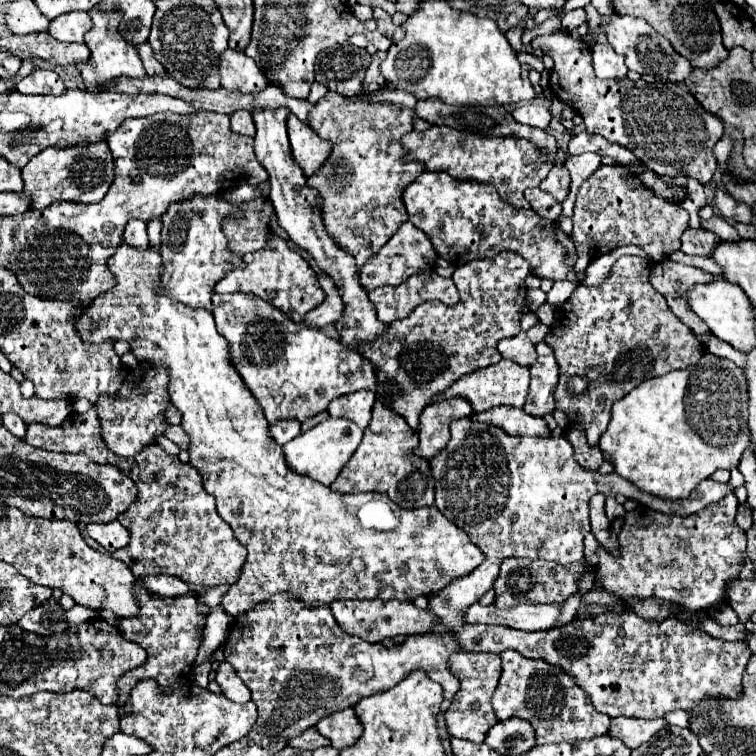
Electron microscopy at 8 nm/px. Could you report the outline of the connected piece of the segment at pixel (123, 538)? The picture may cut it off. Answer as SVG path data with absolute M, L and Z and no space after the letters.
M118 521L112 523L90 523L86 525L86 533L100 543L108 553L114 553L116 549L122 549L128 545L130 541L130 533L124 525L120 525Z

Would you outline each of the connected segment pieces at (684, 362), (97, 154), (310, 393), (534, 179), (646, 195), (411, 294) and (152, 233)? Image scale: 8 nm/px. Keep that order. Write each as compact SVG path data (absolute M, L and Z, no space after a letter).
M620 257L612 265L602 285L586 287L580 283L576 287L572 297L556 309L556 319L550 331L546 333L544 341L552 347L556 363L560 367L560 381L554 391L556 407L564 411L572 423L584 427L590 445L598 445L600 435L606 431L608 421L612 417L614 401L628 395L644 379L666 375L674 369L684 369L688 365L698 363L698 359L704 355L704 349L700 347L700 343L696 343L692 331L670 311L666 299L648 283L650 269L652 263L642 257Z
M106 143L82 145L56 149L48 147L40 155L32 157L30 163L22 169L24 193L32 199L32 209L46 209L54 201L78 201L78 203L96 203L100 201L112 179L114 179L114 159Z
M214 294L214 319L218 333L230 343L234 367L242 375L246 387L252 391L254 399L264 409L268 423L280 419L296 419L302 423L326 411L328 403L340 395L356 393L362 389L378 393L376 369L372 363L320 363L320 329L294 323L282 311L254 295Z
M430 127L424 133L412 131L402 137L402 147L408 151L404 161L422 161L430 171L446 171L456 179L472 179L490 183L496 187L498 195L516 207L530 209L524 199L528 187L538 187L556 163L554 155L546 153L542 147L520 137L480 137L474 133L462 133L448 127Z
M602 165L580 185L572 221L574 243L588 245L590 257L596 257L600 251L608 253L620 245L638 245L652 261L664 261L680 249L680 235L688 227L688 211L678 203L652 195L626 167Z
M420 271L418 275L412 275L408 281L404 281L402 285L398 287L376 287L368 293L370 301L376 305L376 311L378 311L378 319L384 323L384 325L390 325L398 319L404 319L408 317L420 303L426 303L426 301L432 301L432 299L438 299L442 301L444 305L456 305L458 303L458 289L456 285L452 283L452 279L446 279L446 277L440 277L436 271Z
M154 219L152 223L148 223L150 247L154 247L156 251L160 251L160 229L162 229L162 221L160 221L160 219Z

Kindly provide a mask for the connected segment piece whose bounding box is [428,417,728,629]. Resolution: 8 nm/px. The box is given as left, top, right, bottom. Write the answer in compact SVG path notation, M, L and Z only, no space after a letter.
M462 417L458 421L452 421L450 425L452 437L444 451L440 451L432 461L432 475L436 481L436 507L462 531L468 533L474 545L482 549L486 555L484 563L476 567L468 577L456 579L450 583L444 591L438 591L430 603L428 609L438 615L446 627L456 629L464 623L464 611L472 603L476 603L486 591L492 589L500 563L506 557L526 557L526 559L548 559L556 563L570 563L580 561L584 557L582 553L582 539L590 533L590 513L588 505L592 495L624 495L626 499L638 501L644 507L660 513L674 513L674 515L692 515L702 511L706 505L716 503L716 499L724 499L728 495L728 485L716 483L712 479L704 479L686 499L662 499L656 495L648 495L640 489L636 489L630 481L622 479L620 475L602 475L592 471L580 471L576 467L576 461L572 459L572 447L564 437L512 437L506 431L500 431L496 425L478 423L470 417Z

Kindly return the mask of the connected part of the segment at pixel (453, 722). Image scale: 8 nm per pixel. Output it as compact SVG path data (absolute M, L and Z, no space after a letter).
M452 653L448 659L448 669L452 675L460 681L460 689L452 699L450 709L444 713L446 727L450 735L468 739L472 743L482 743L486 737L486 731L496 725L496 715L492 711L490 699L494 695L494 689L498 685L500 673L502 673L502 661L500 655L492 653Z

